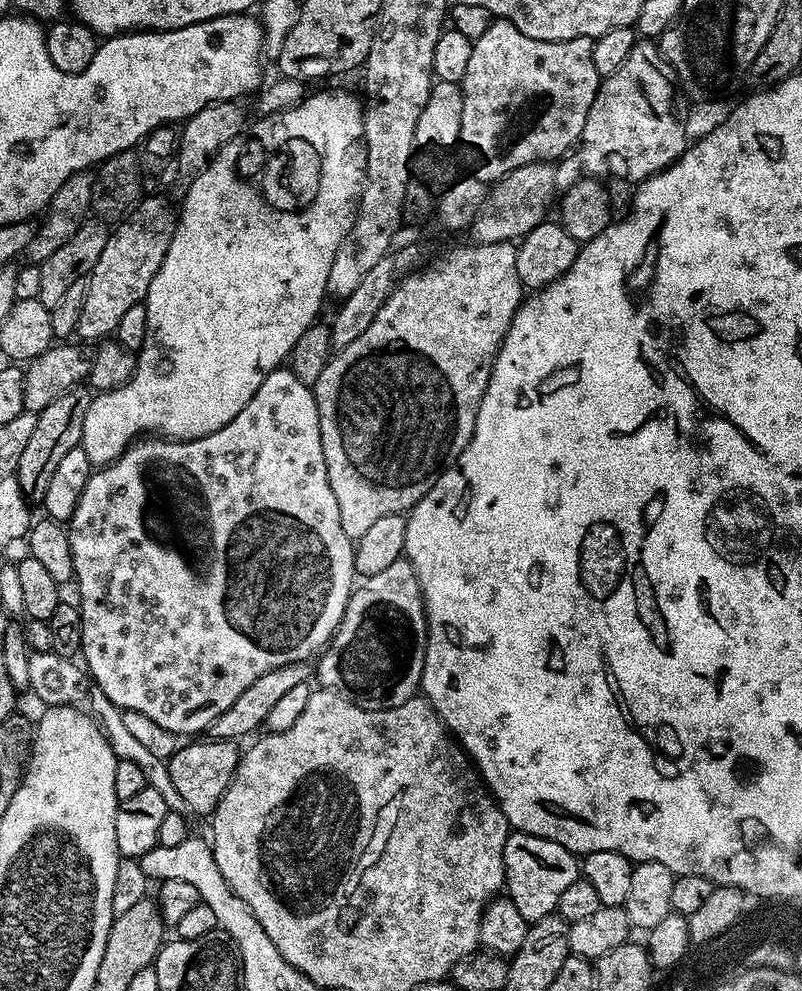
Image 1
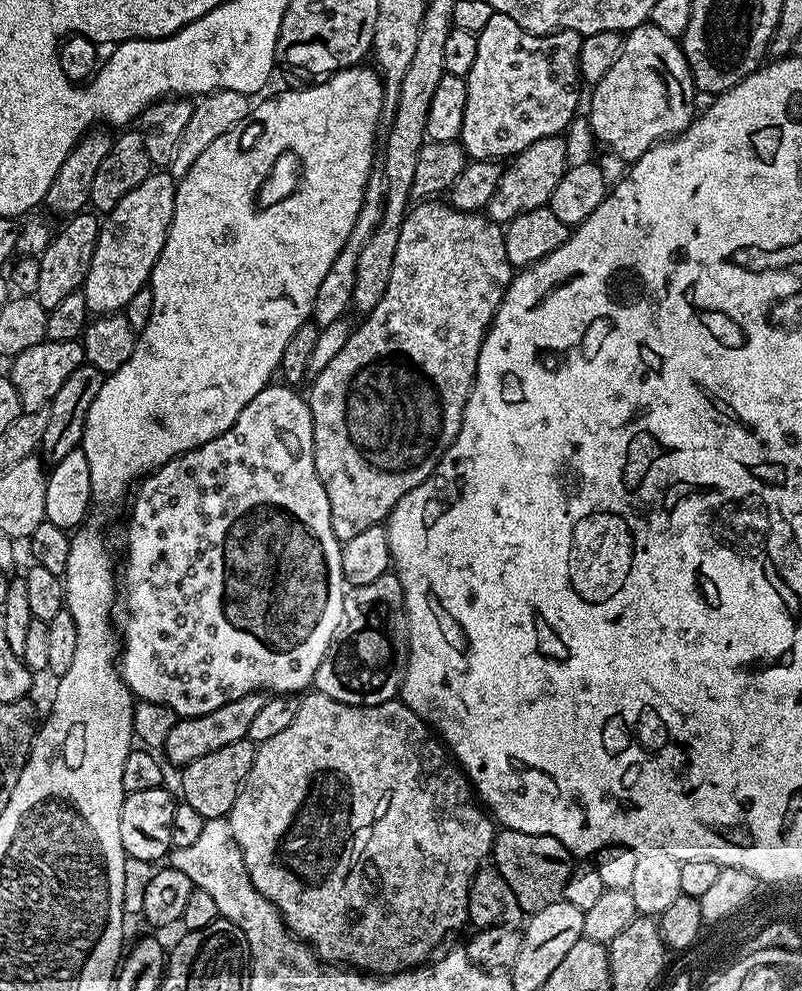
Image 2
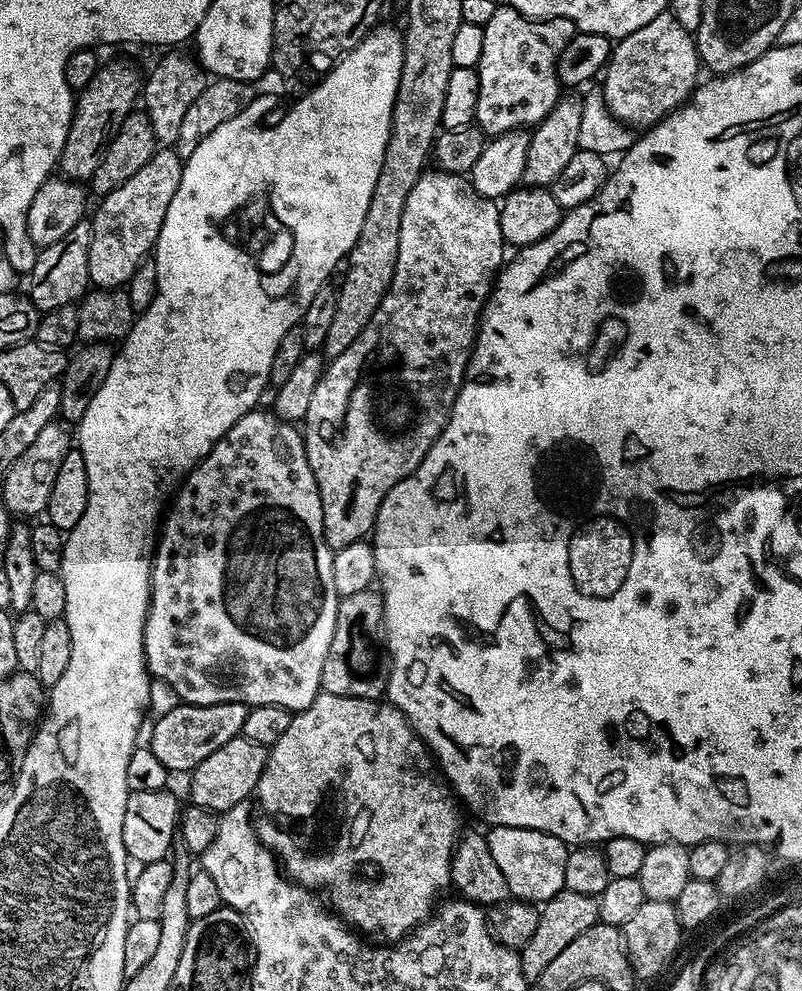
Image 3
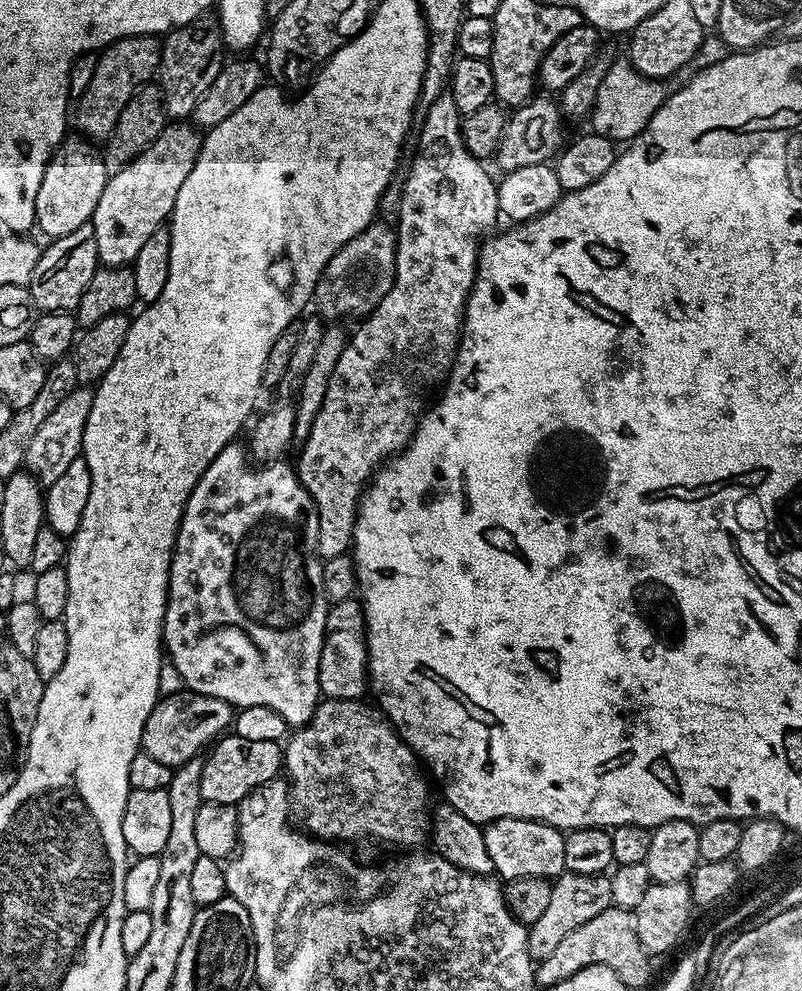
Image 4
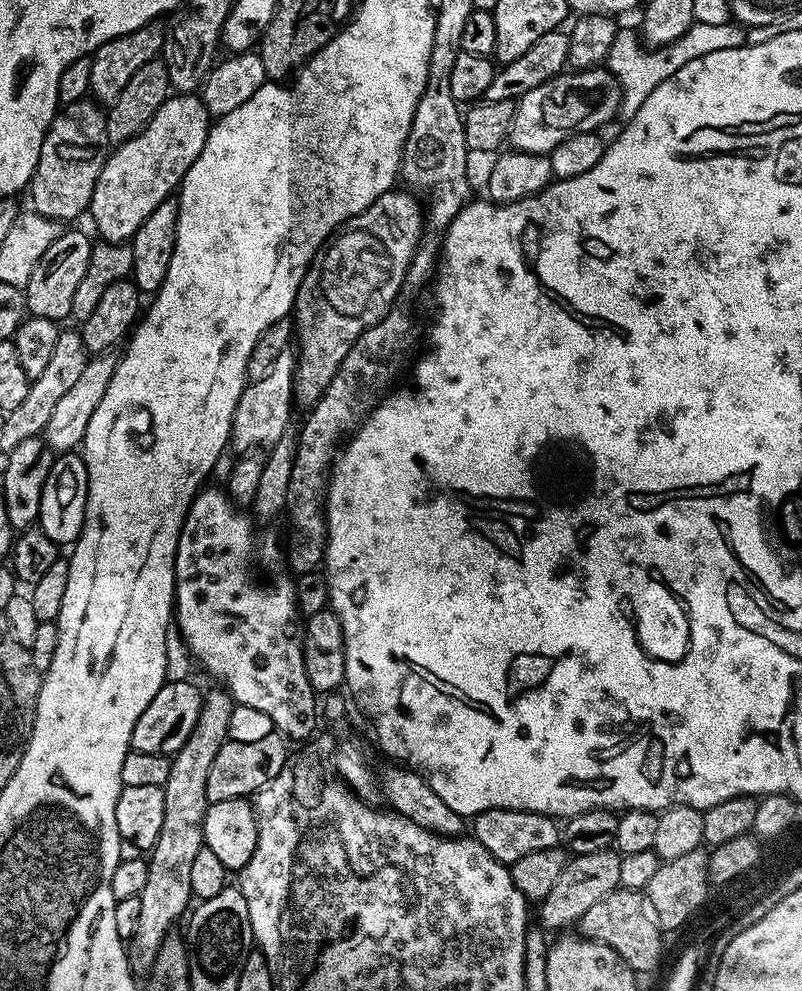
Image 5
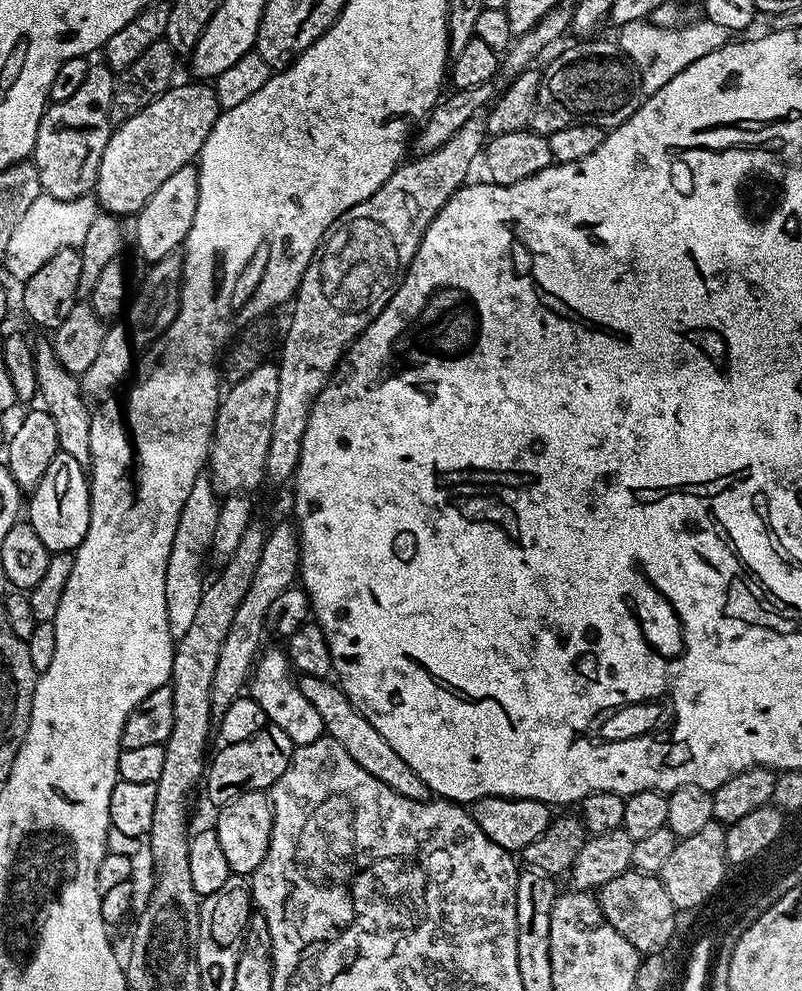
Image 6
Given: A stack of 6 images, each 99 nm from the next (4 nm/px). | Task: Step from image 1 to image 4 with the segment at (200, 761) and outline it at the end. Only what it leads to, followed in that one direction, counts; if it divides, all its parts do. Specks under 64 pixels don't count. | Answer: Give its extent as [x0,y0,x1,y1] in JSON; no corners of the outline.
[203,734,284,805]

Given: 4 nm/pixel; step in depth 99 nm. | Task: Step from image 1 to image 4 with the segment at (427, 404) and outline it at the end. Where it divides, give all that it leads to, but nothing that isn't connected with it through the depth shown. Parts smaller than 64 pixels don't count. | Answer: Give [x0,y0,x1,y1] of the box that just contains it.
[295,94,500,560]

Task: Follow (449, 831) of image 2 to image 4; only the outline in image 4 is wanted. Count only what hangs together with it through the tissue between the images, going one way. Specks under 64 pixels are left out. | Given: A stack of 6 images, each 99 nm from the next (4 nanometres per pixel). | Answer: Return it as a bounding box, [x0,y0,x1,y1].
[282,699,430,850]

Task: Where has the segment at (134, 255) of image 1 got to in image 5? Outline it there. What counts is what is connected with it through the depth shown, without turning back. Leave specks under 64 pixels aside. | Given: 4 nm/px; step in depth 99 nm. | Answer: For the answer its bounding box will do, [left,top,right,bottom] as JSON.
[88,94,210,244]

